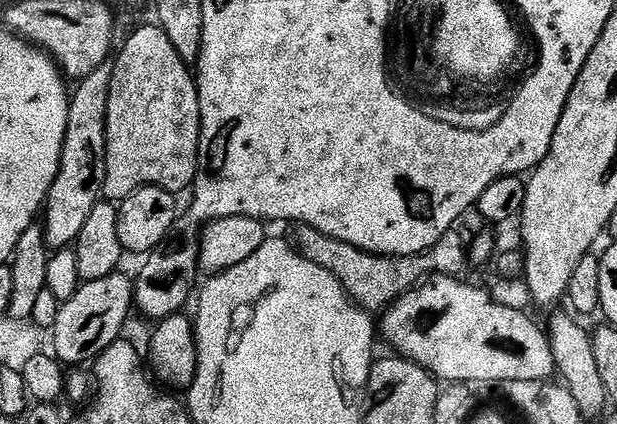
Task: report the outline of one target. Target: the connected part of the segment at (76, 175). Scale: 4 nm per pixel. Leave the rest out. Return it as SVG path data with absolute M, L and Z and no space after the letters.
M113 65L97 68L89 76L78 79L70 95L69 124L65 128L65 144L61 154L61 168L41 218L43 235L52 251L74 247L81 236L81 228L89 221L93 208L103 198L105 184L105 128L109 116L109 84L113 80Z

